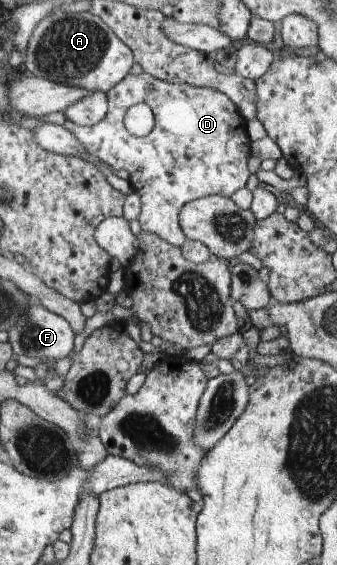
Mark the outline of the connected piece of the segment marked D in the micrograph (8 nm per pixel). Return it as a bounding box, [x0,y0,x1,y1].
[66,71,255,247]

